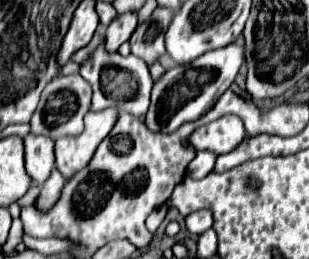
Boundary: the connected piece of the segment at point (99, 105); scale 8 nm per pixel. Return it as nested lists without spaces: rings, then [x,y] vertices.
[[[99,46],[93,56],[81,64],[81,76],[93,86],[93,108],[91,110],[105,110],[105,108],[119,108],[123,112],[145,116],[149,110],[149,96],[153,88],[153,80],[149,68],[143,60],[129,54],[127,58],[121,54],[109,54],[103,46]]]

